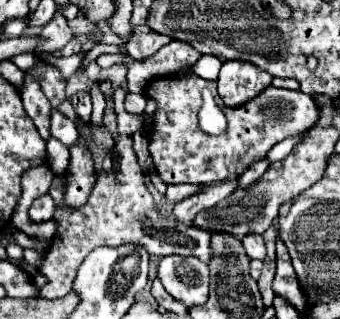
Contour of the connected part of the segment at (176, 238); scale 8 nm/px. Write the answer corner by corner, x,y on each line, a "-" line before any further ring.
114,88
114,110
118,116
118,130
120,130
120,142
114,146
114,150
116,150
116,158
120,160
120,172
114,170
112,176
106,176
104,172
100,172
88,202
78,210
70,210
64,204
66,180
54,178
54,182
52,182
50,196
56,202
54,220
58,222
58,230
52,238
52,246
46,252
42,268
40,268
40,272
48,278
48,284
44,288
40,288
42,298
52,300
52,298
62,298
64,294
68,294
72,290
80,264
96,246
120,246
126,242
138,242
152,256
182,254
182,256
198,256
202,262
208,262
208,258
210,258
210,250
208,250
210,234
208,232
204,232
202,228
196,228
196,226
184,226
176,220
168,220
158,214
152,194
146,188
144,172
140,170
140,166
136,162
136,154
132,150
132,138
130,138
132,132
142,130
144,118
128,114
124,110
126,94
128,94
128,90

